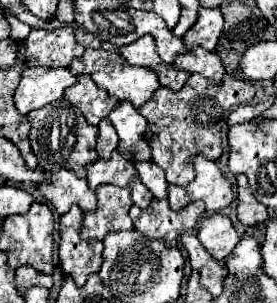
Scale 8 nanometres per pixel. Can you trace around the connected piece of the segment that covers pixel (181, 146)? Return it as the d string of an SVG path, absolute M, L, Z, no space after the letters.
M190 74L184 88L174 92L158 88L154 96L138 108L148 120L146 140L152 148L152 162L166 172L166 180L174 184L188 184L194 178L194 158L204 154L208 160L218 160L222 154L222 126L230 110L240 104L250 104L254 98L254 84L224 76L220 84L208 82L200 74Z

